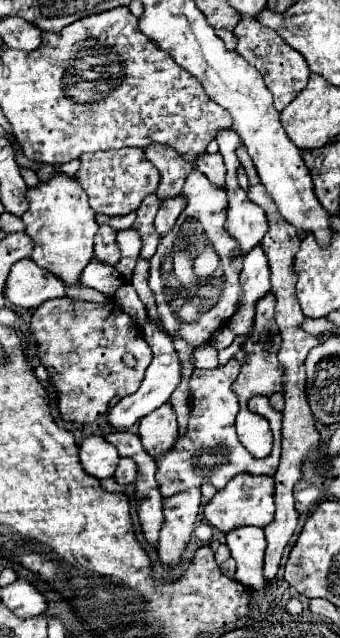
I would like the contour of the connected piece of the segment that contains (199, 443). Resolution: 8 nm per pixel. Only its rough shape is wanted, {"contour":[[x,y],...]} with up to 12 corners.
{"contour":[[241,365],[195,369],[185,435],[155,459],[163,497],[223,489],[239,473],[275,475],[281,413],[265,399],[275,449],[239,443]]}

